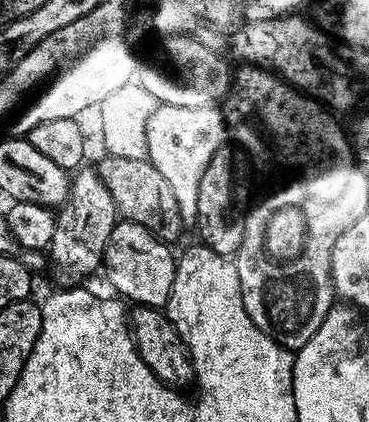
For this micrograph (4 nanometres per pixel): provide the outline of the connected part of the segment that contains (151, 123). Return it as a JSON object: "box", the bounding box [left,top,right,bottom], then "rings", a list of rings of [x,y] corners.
{"box":[144,105,222,228],"rings":[[[155,105],[146,116],[146,136],[144,139],[145,157],[168,180],[172,188],[172,193],[176,195],[176,204],[180,208],[183,227],[190,228],[198,221],[198,189],[200,180],[204,176],[207,164],[214,155],[215,150],[219,149],[222,138],[222,118],[218,114],[204,110],[189,110],[188,108],[176,108],[175,106]]]}

